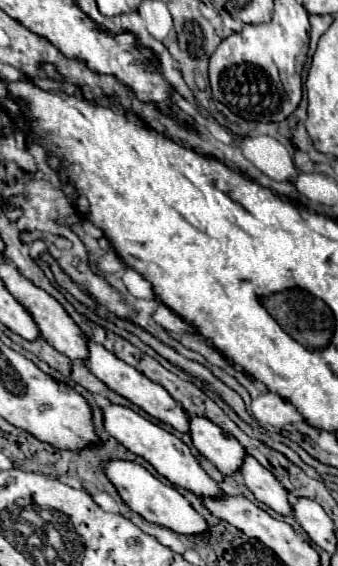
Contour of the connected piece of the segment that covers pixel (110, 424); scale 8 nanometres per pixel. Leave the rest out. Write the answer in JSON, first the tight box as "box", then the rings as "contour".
{"box":[103,403,223,497],"contour":[[[109,403],[107,407],[103,407],[103,425],[105,425],[105,431],[111,437],[115,437],[131,453],[141,455],[143,459],[147,459],[157,469],[157,473],[163,475],[163,477],[167,477],[171,483],[181,485],[181,487],[193,491],[199,497],[221,497],[223,495],[223,491],[201,469],[201,465],[197,463],[197,459],[191,455],[189,447],[181,439],[177,439],[173,433],[161,429],[159,425],[153,425],[151,421],[147,421],[145,417],[141,417],[133,409],[123,407],[123,405]]]}

